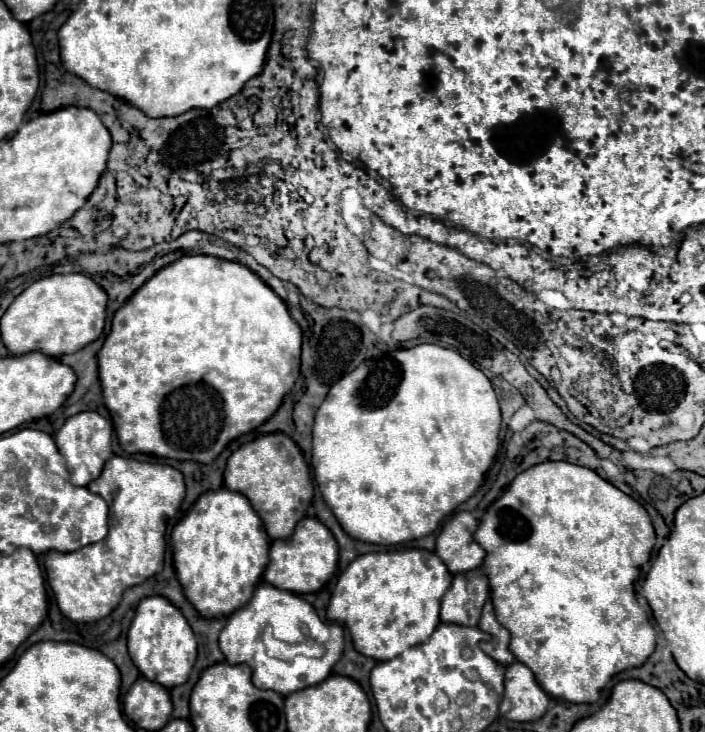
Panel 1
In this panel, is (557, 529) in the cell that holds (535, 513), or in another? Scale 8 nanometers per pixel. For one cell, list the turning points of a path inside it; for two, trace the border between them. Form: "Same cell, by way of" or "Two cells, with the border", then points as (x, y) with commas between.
Same cell, by way of (541, 527)

